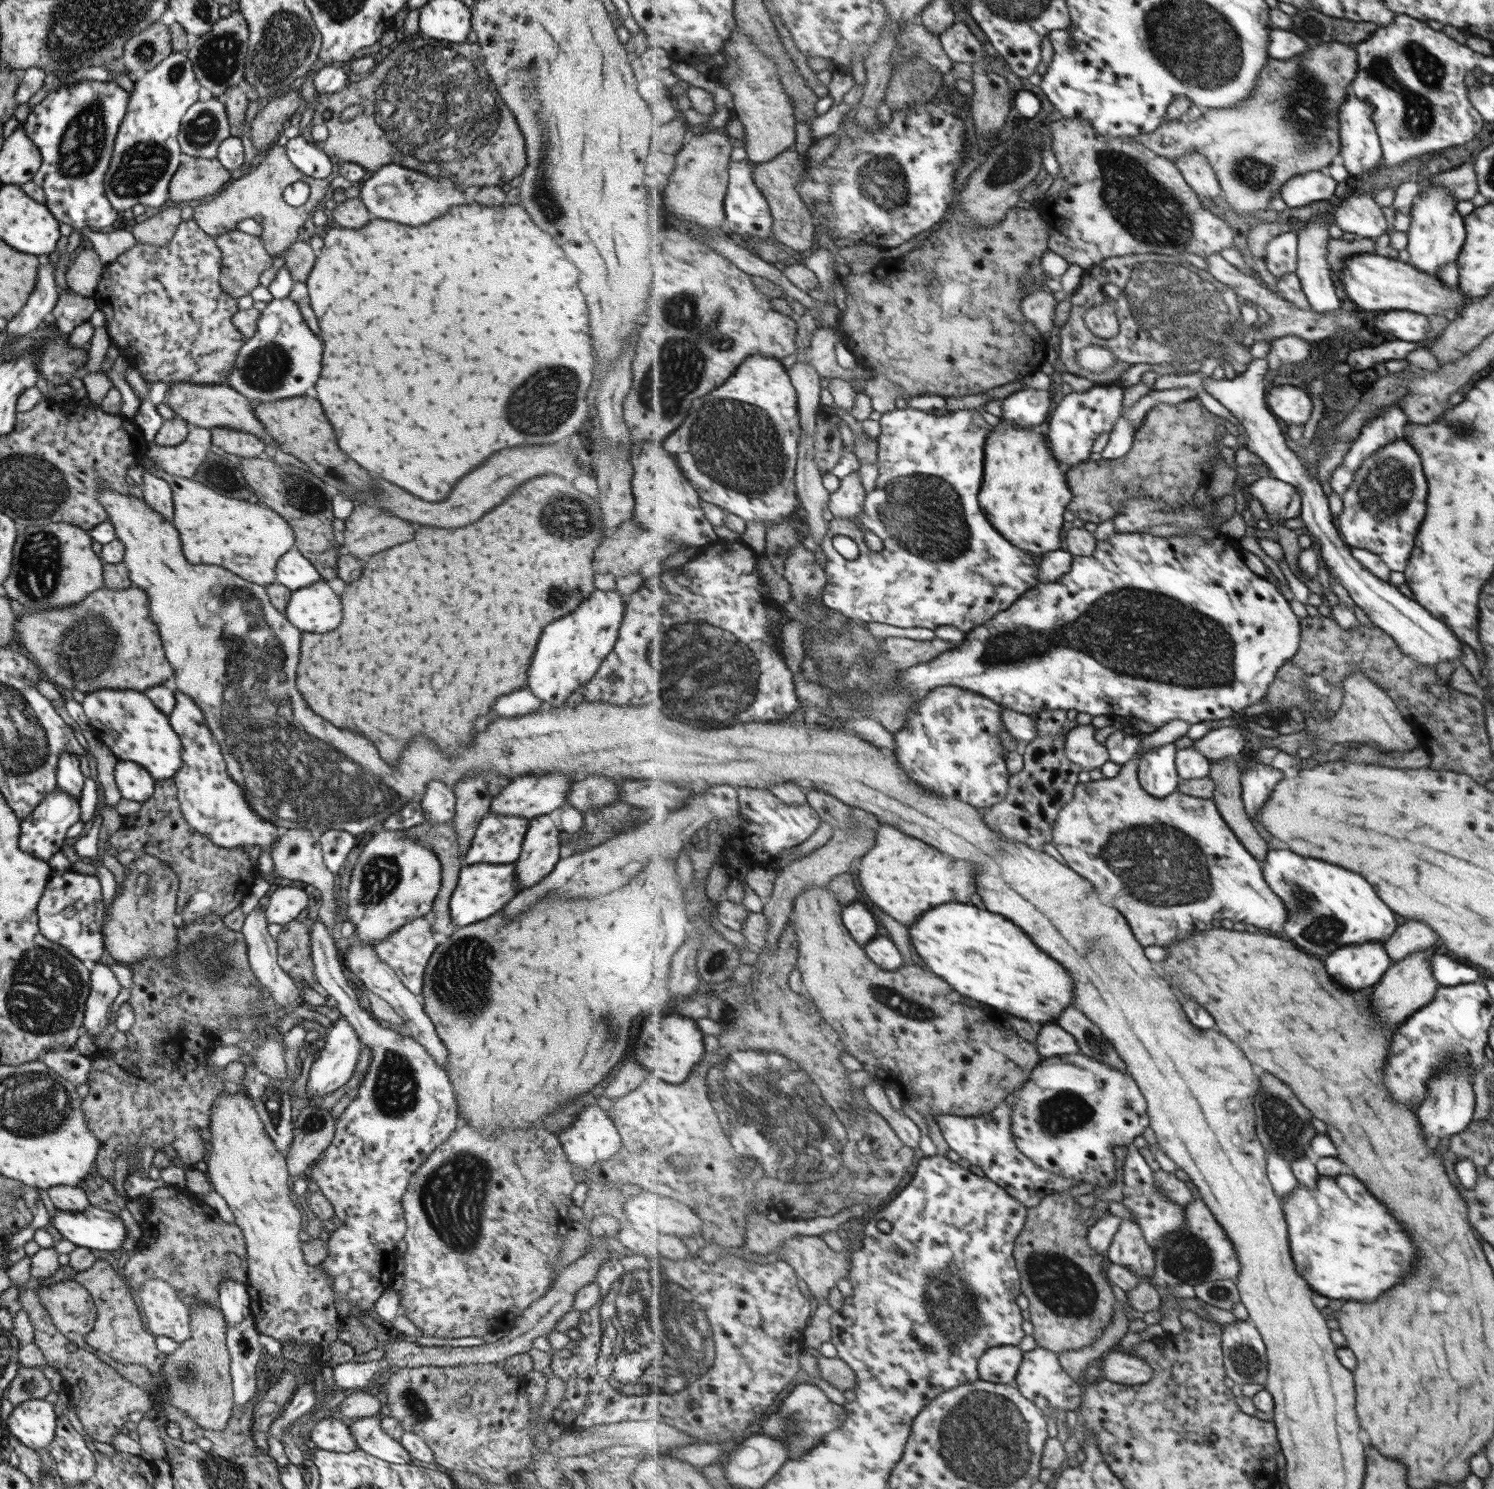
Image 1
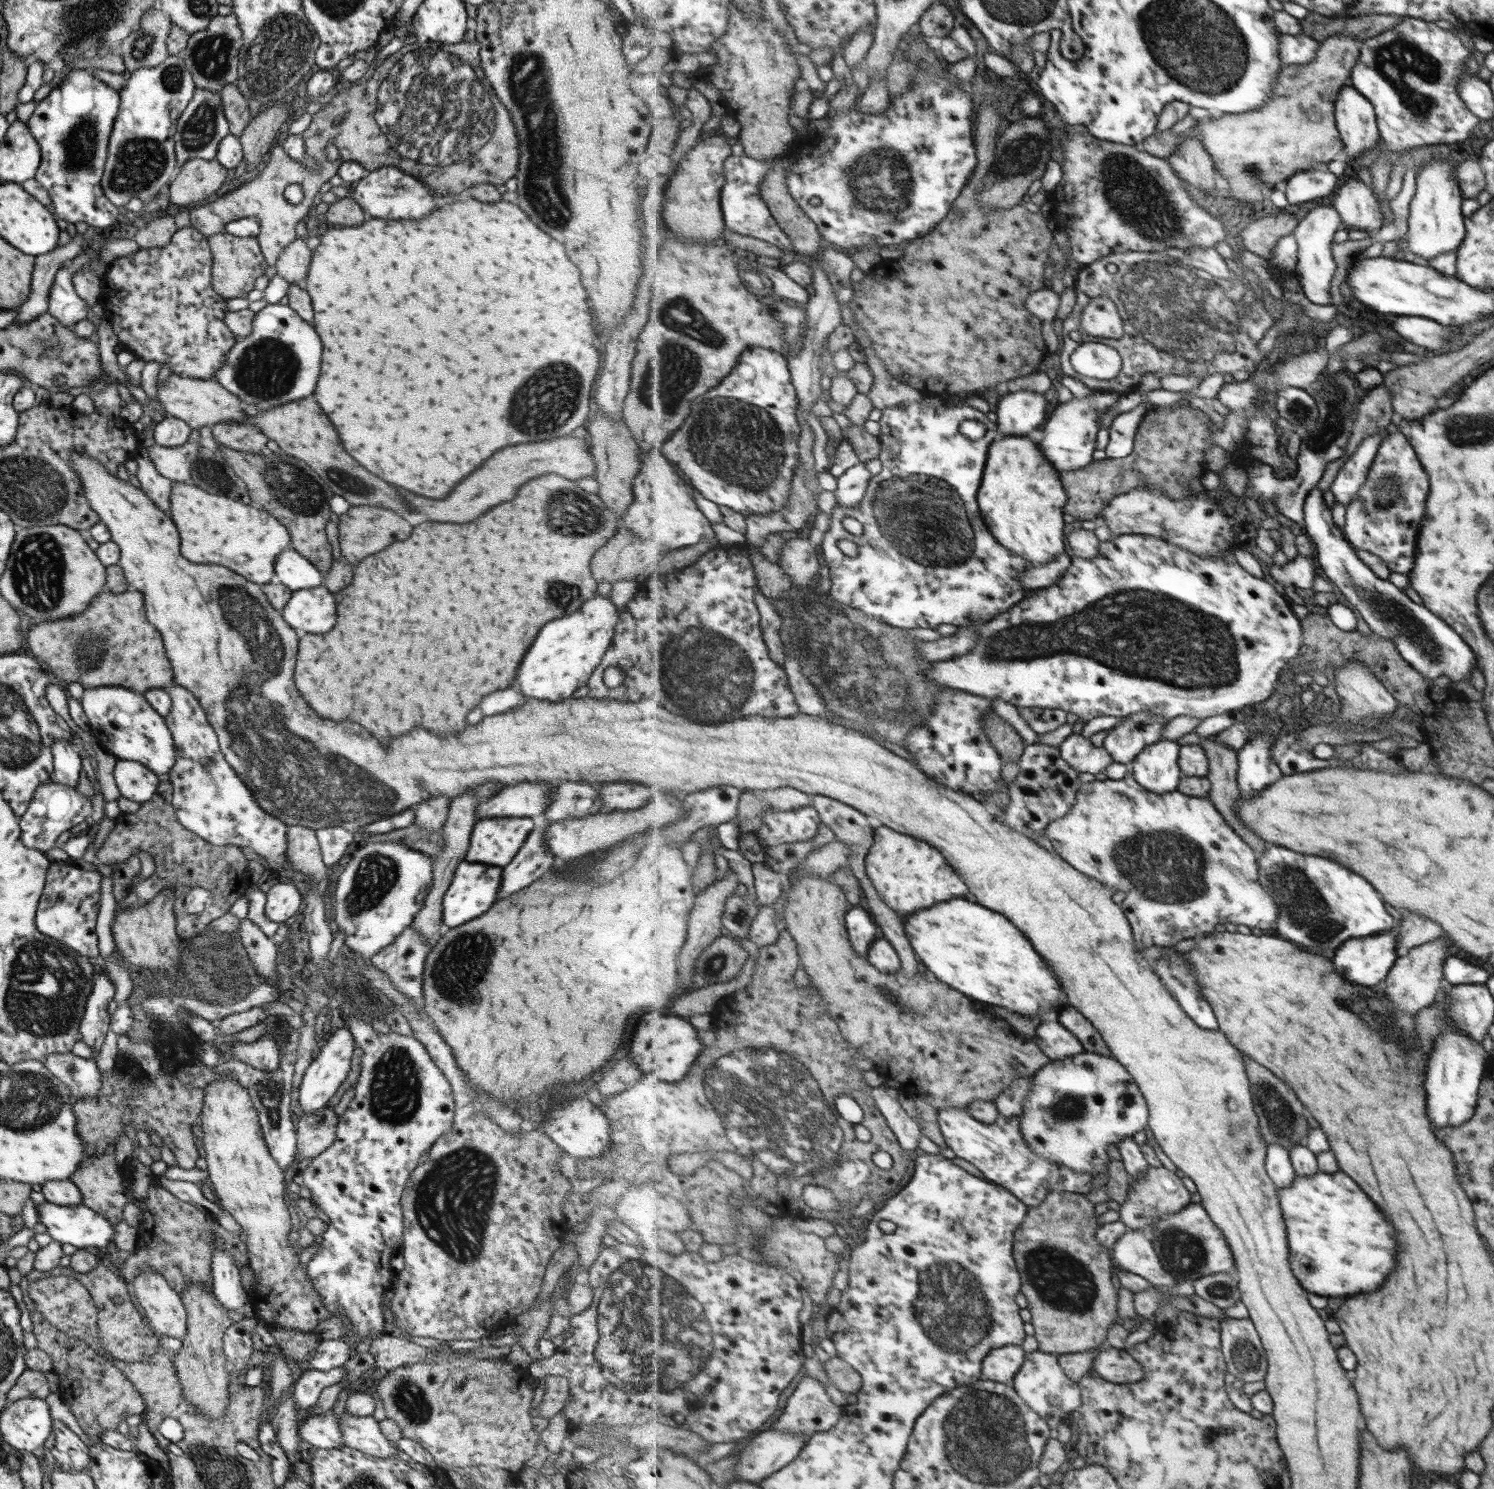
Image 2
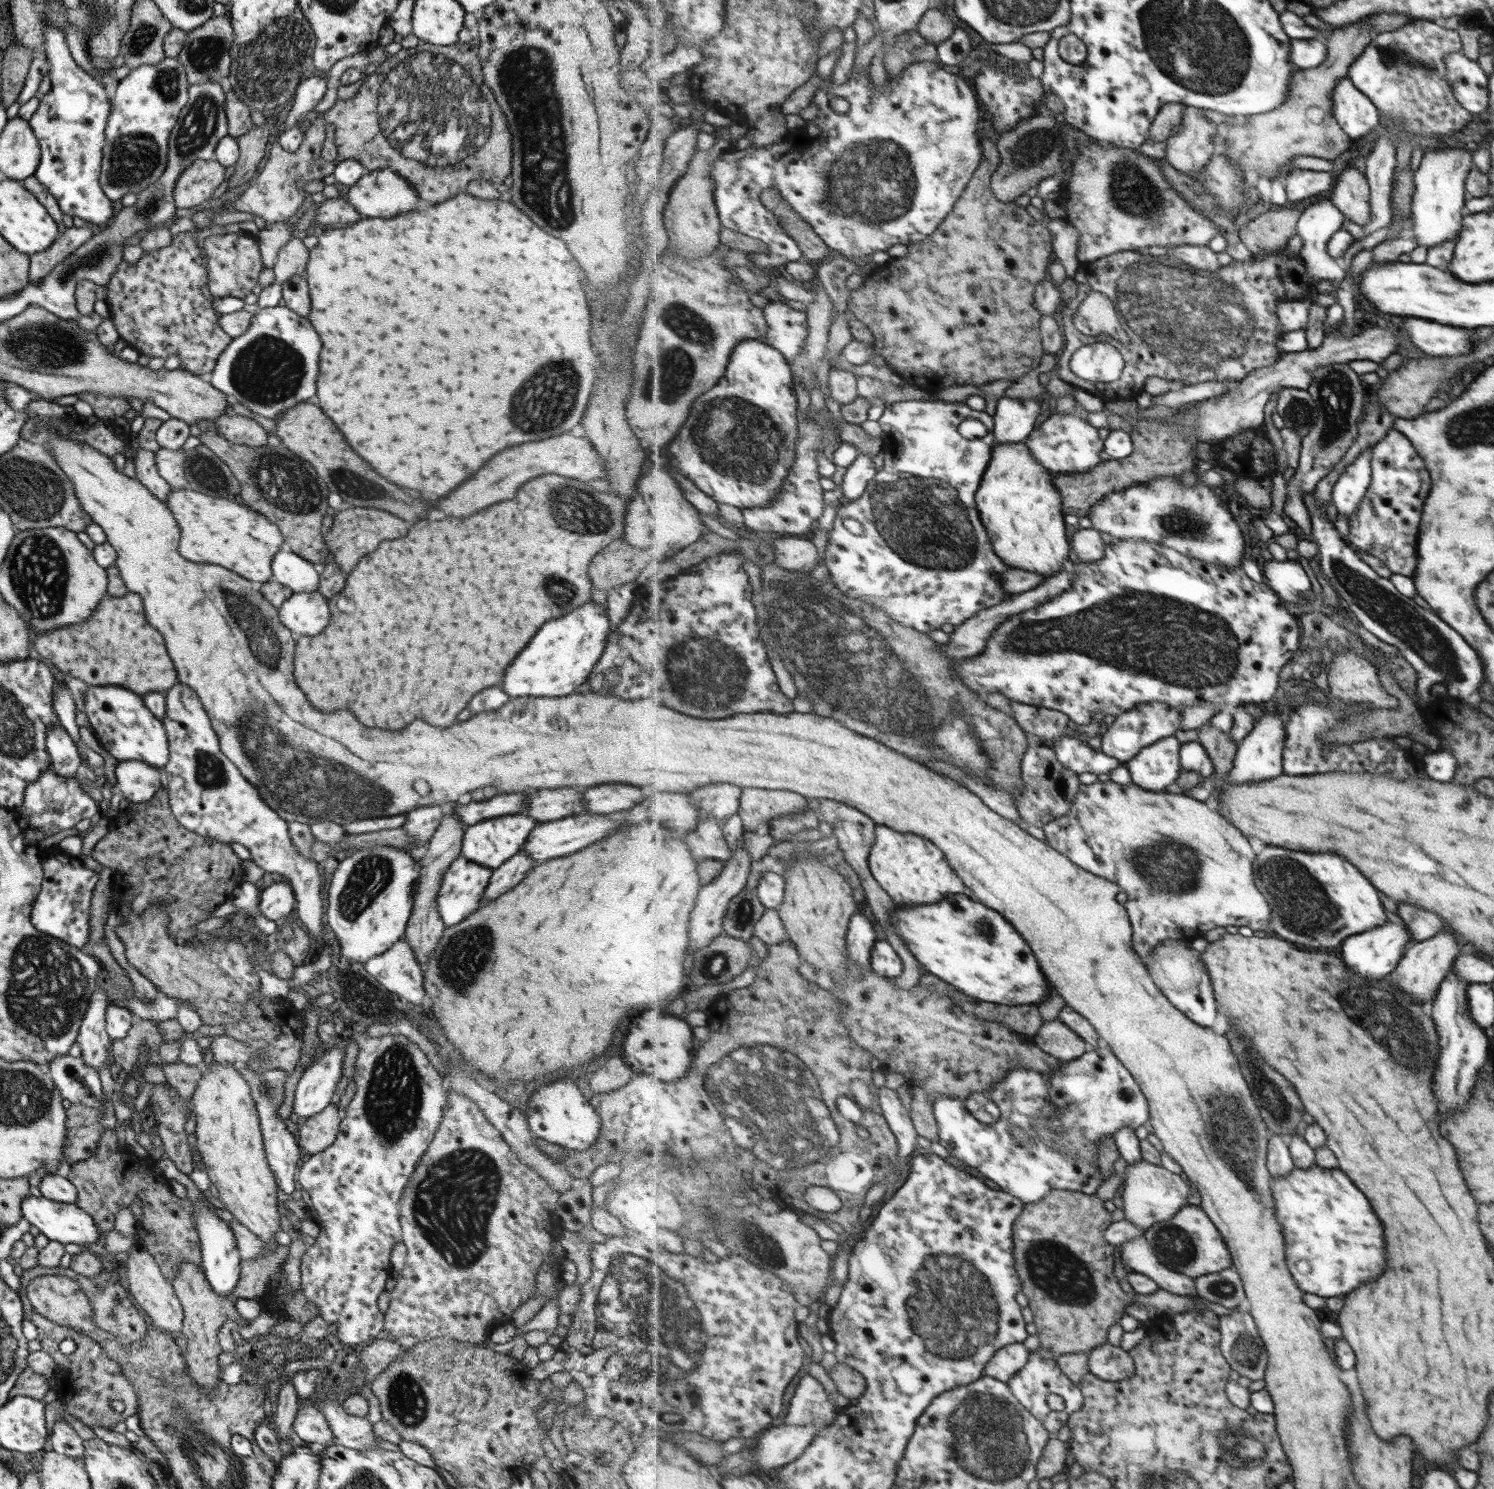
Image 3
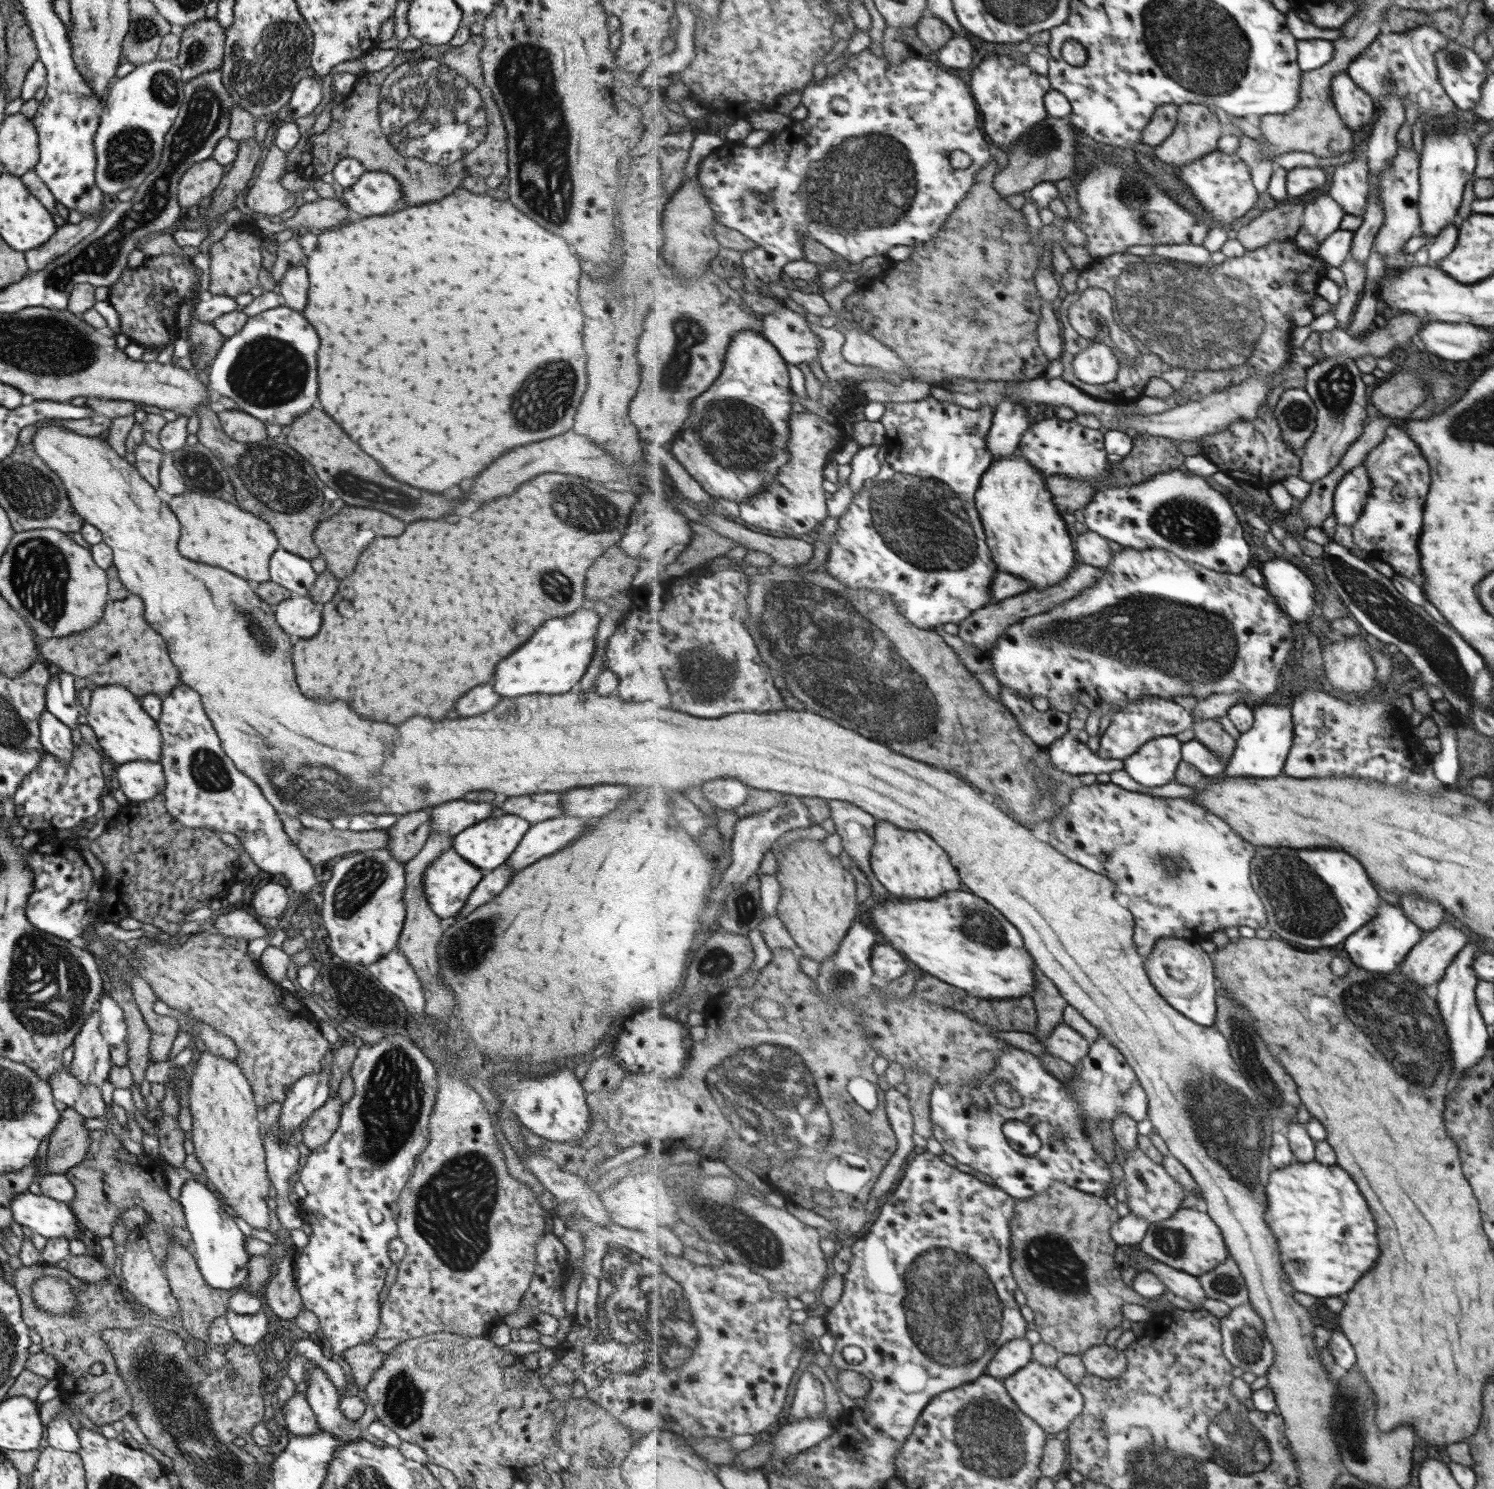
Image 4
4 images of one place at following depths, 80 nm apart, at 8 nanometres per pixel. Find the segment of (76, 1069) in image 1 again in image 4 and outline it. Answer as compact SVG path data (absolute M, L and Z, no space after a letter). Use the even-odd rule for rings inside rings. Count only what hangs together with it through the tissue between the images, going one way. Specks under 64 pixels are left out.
M69 1066L59 1070L50 1078L52 1092L56 1100L75 1108L85 1118L104 1118L106 1104L101 1089L93 1084L85 1086L69 1072Z

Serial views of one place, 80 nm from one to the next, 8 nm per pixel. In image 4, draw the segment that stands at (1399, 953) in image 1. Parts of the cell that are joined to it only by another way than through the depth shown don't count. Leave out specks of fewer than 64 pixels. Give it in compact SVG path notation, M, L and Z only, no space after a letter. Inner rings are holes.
M1404 894L1404 898L1399 901L1399 905L1411 920L1415 921L1426 933L1434 931L1436 927L1440 926L1447 915L1440 904L1424 902L1424 898L1418 898L1418 896Z

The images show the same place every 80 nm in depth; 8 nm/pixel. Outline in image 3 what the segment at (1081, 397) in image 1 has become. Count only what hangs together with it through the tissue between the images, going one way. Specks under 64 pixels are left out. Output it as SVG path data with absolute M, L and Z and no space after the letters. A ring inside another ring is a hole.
M1084 408L1083 415L1076 410L1069 414L1056 413L1028 437L1026 444L1031 448L1032 454L1048 470L1056 474L1090 472L1103 462L1102 452L1107 447L1107 441L1102 440L1099 428L1086 420L1088 413Z

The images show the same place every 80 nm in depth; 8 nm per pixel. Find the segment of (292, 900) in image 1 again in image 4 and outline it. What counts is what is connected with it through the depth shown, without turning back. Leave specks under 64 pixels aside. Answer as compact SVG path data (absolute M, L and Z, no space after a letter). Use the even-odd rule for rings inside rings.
M262 878L261 884L252 890L249 906L260 919L274 922L281 918L290 901L287 888Z

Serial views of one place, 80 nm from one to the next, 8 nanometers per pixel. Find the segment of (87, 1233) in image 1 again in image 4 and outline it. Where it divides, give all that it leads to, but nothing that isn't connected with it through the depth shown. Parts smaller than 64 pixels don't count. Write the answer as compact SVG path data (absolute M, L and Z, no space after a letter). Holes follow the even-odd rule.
M24 1191L11 1198L13 1220L44 1239L78 1240L85 1231L69 1203Z

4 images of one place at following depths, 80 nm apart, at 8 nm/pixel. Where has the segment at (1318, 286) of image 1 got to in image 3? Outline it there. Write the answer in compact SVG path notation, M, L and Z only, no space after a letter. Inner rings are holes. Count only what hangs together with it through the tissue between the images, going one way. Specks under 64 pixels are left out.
M1324 198L1322 201L1314 204L1303 212L1301 216L1298 232L1300 236L1305 238L1305 247L1300 256L1306 261L1306 268L1308 268L1308 276L1310 276L1310 288L1312 288L1311 296L1314 301L1320 293L1318 293L1318 284L1322 280L1334 281L1338 285L1344 280L1345 273L1334 258L1332 258L1327 251L1327 242L1330 237L1337 231L1342 229L1342 222L1345 216L1340 212L1339 208L1331 201L1330 198Z

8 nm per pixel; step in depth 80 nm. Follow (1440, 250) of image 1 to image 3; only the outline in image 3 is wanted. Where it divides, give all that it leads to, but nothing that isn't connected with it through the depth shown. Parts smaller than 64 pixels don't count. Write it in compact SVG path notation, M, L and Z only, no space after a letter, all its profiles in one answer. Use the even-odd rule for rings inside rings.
M1456 146L1427 151L1423 154L1415 173L1415 194L1413 194L1413 231L1418 246L1434 247L1444 241L1457 240L1463 228L1462 206L1464 206L1464 182L1469 178L1472 154L1456 150Z

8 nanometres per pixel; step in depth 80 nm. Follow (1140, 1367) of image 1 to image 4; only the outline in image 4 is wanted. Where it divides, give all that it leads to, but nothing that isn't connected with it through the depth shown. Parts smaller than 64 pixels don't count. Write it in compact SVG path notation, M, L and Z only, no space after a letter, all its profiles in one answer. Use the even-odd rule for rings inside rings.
M1106 1343L1086 1351L1083 1357L1089 1374L1108 1380L1119 1379L1130 1368L1130 1359L1126 1352Z

